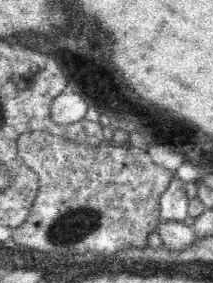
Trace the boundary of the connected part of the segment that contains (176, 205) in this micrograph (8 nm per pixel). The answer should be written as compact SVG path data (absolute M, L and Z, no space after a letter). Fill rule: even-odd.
M174 172L168 189L160 201L160 221L174 220L183 222L189 216L189 198L186 195L187 182L182 181Z

